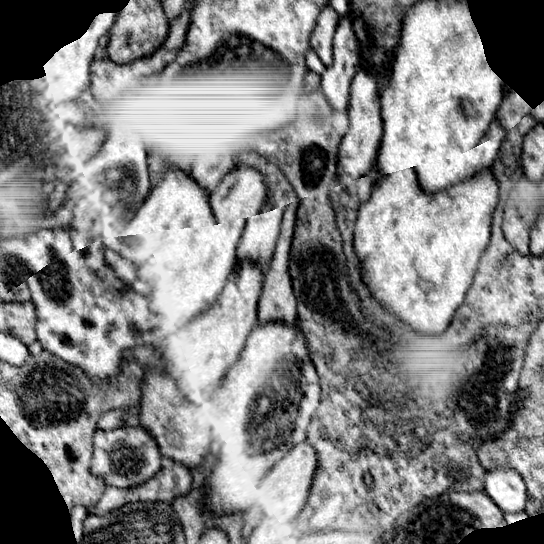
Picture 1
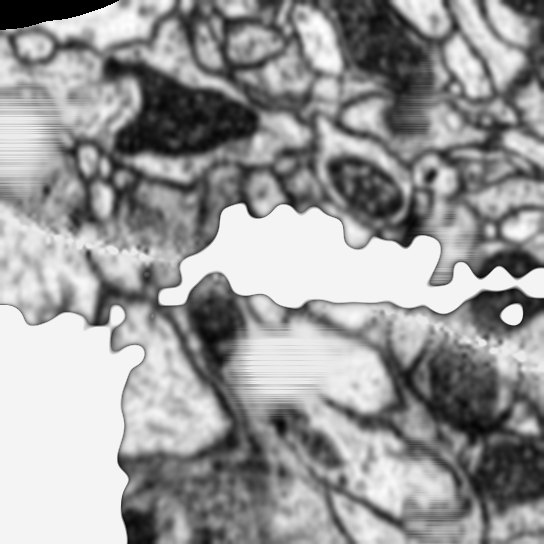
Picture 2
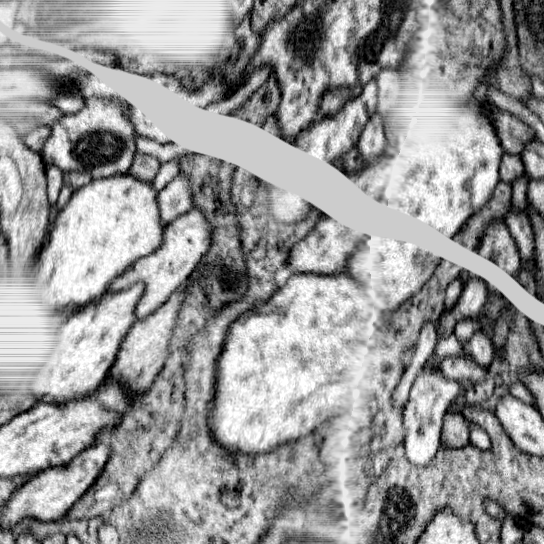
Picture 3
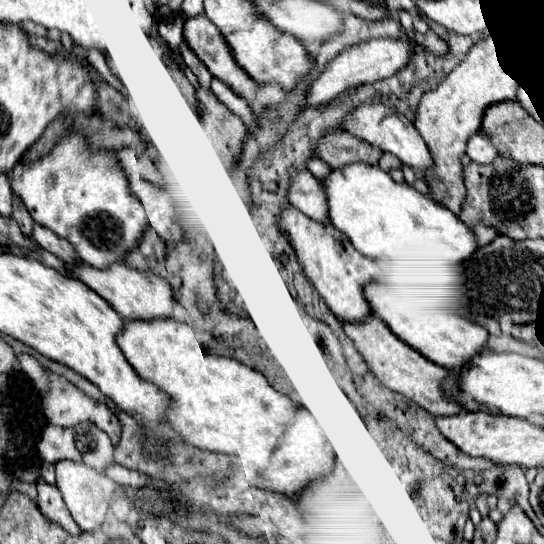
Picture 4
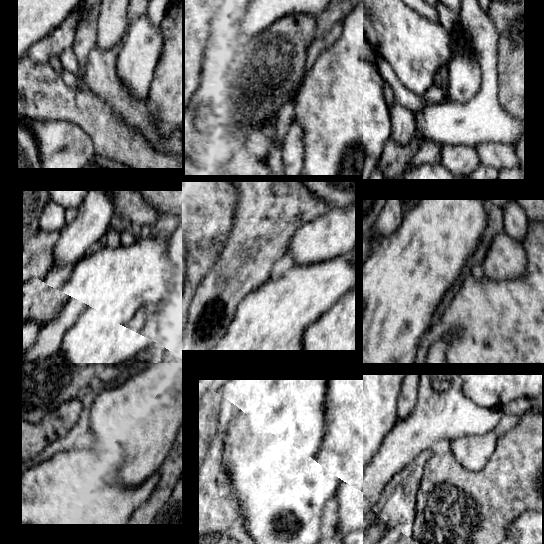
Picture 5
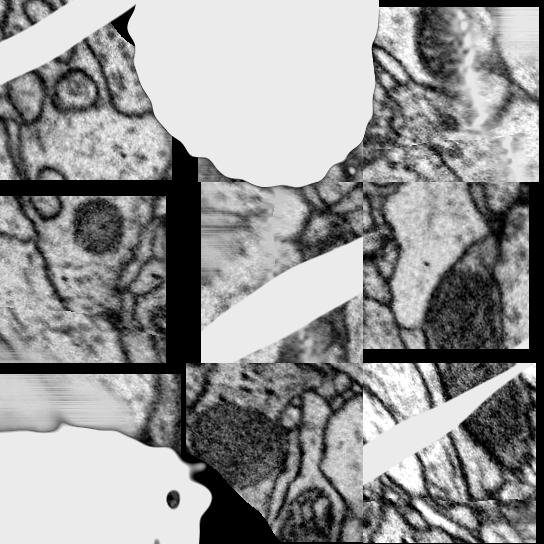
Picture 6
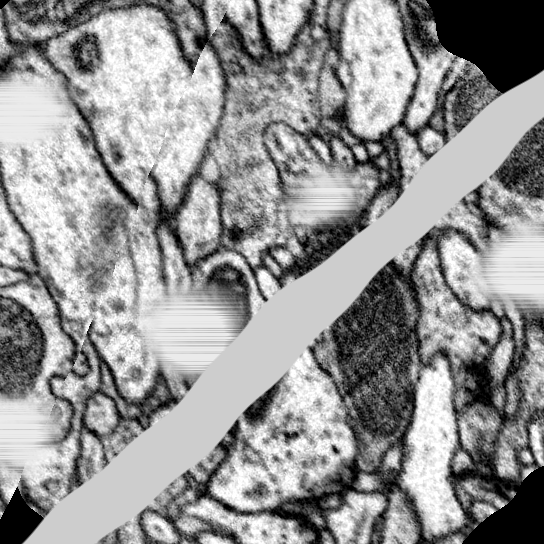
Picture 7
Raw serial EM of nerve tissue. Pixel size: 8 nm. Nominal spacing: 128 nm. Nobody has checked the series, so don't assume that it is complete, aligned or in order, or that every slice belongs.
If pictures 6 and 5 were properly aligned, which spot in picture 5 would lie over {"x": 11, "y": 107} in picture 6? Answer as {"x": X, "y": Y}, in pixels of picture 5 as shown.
{"x": 468, "y": 236}

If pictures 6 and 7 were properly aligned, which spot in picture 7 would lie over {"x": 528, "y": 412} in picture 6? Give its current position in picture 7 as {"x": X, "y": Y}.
{"x": 334, "y": 341}

